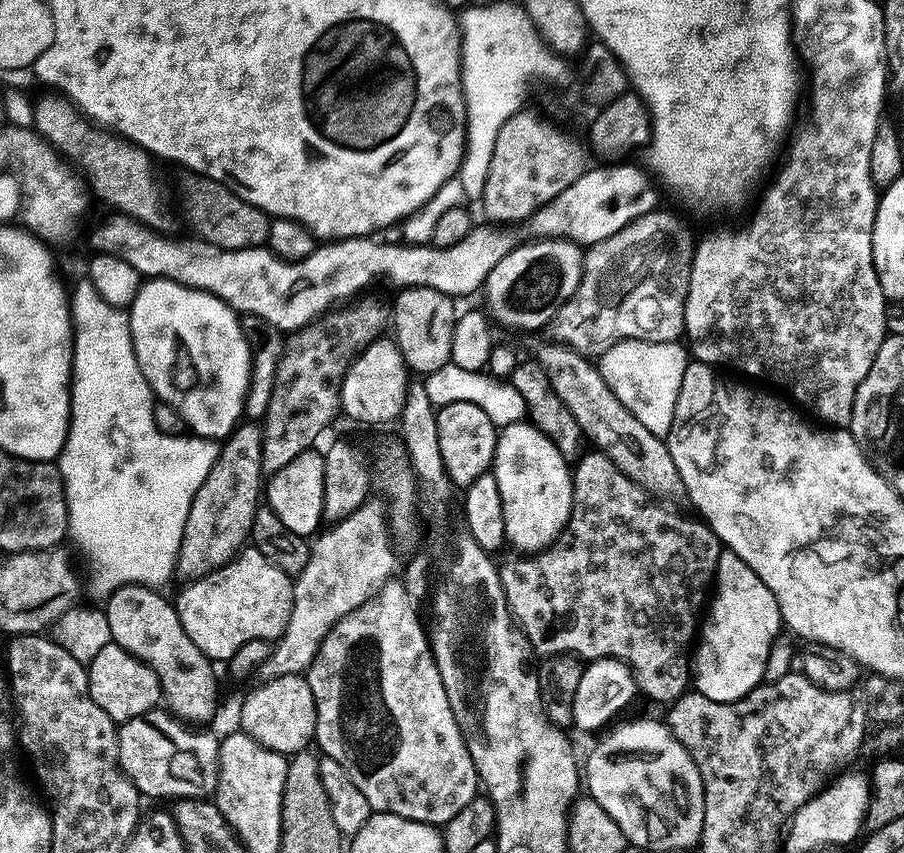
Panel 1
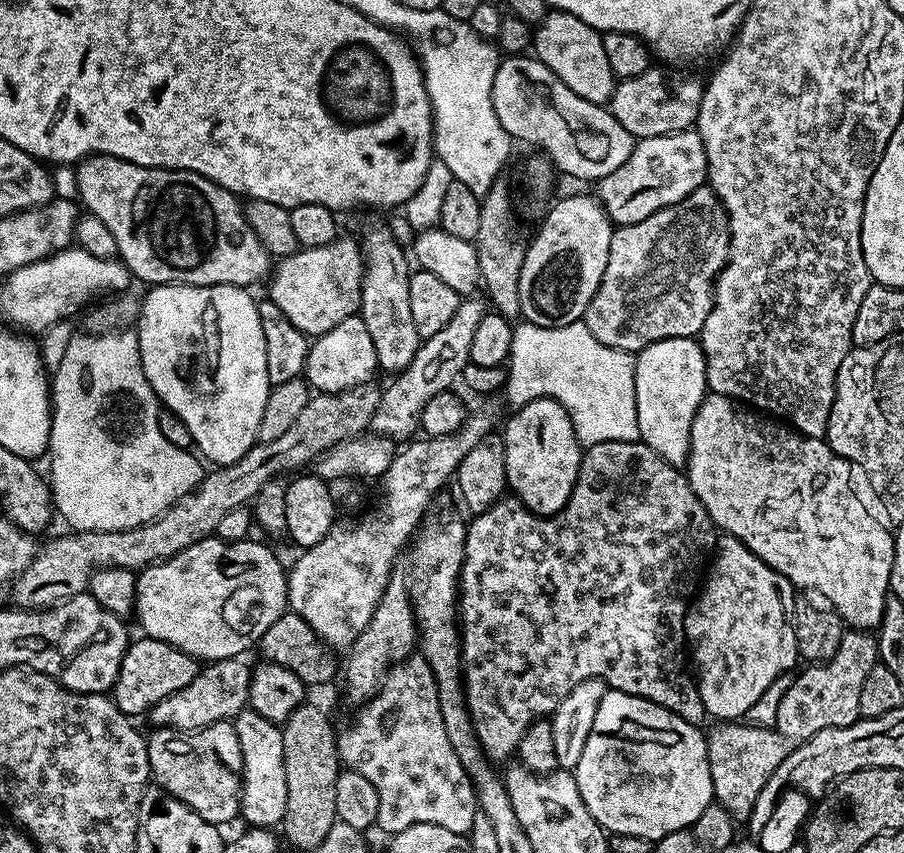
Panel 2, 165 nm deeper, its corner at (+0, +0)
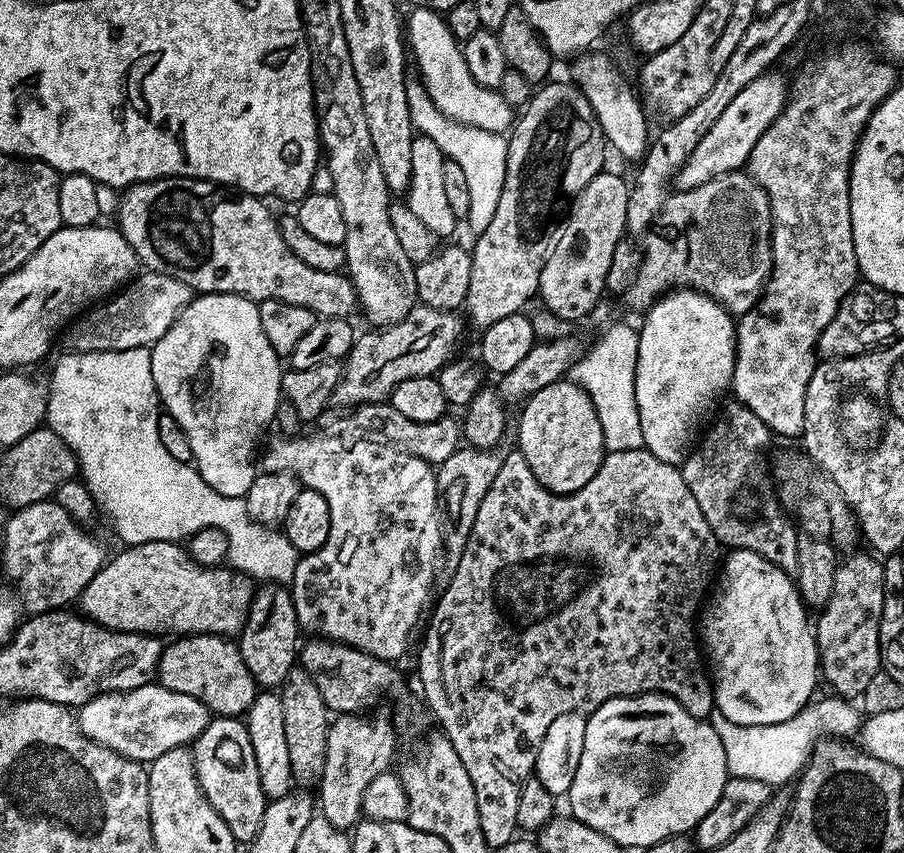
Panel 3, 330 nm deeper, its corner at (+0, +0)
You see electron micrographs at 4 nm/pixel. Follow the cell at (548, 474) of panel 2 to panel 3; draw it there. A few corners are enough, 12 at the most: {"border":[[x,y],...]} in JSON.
{"border":[[571,379],[520,412],[518,451],[551,492],[582,490],[606,455]]}

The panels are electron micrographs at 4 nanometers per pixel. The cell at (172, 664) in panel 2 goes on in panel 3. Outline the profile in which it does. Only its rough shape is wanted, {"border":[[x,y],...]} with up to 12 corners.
{"border":[[211,632],[163,645],[155,679],[216,716],[258,691],[240,645]]}

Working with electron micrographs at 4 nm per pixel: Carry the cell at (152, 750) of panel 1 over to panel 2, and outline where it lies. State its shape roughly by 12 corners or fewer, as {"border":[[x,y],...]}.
{"border":[[235,723],[148,732],[150,776],[206,822],[240,816]]}

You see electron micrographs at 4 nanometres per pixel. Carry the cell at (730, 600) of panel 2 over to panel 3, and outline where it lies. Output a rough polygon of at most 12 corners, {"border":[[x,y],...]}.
{"border":[[723,557],[698,628],[715,711],[794,718],[820,649],[795,579]]}

